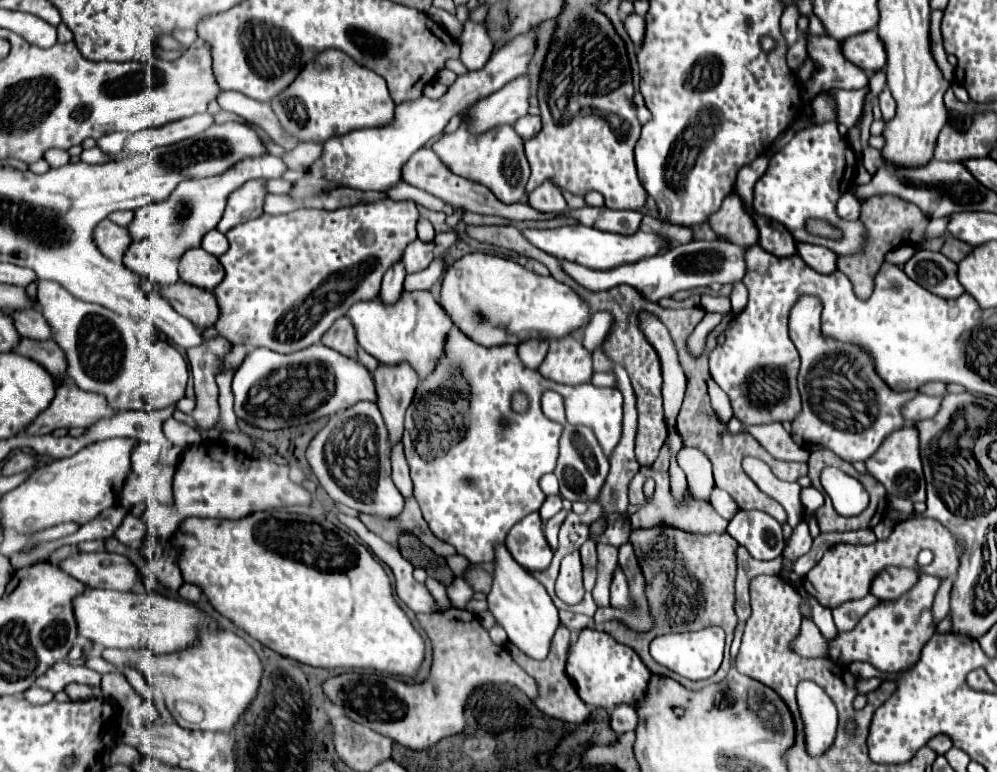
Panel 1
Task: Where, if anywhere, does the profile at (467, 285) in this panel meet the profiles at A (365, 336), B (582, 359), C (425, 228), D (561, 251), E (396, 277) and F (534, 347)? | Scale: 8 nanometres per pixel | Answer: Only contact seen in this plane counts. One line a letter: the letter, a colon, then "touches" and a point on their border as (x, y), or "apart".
A: touches (446, 311)
B: touches (563, 337)
C: apart
D: apart
E: apart
F: touches (532, 339)

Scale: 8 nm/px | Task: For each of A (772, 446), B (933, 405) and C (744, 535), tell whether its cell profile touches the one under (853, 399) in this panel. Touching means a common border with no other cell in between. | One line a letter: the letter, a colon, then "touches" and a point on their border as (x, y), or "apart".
A: touches (798, 444)
B: touches (905, 403)
C: apart

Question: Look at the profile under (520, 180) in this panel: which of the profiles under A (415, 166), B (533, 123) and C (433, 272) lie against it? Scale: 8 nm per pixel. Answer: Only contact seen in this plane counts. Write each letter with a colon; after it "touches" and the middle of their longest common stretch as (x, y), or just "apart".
A: touches (471, 179)
B: touches (517, 133)
C: apart

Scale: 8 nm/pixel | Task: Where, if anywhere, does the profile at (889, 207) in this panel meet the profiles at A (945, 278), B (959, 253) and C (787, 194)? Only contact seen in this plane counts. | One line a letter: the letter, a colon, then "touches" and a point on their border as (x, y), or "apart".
A: touches (930, 250)
B: touches (944, 242)
C: touches (866, 241)

